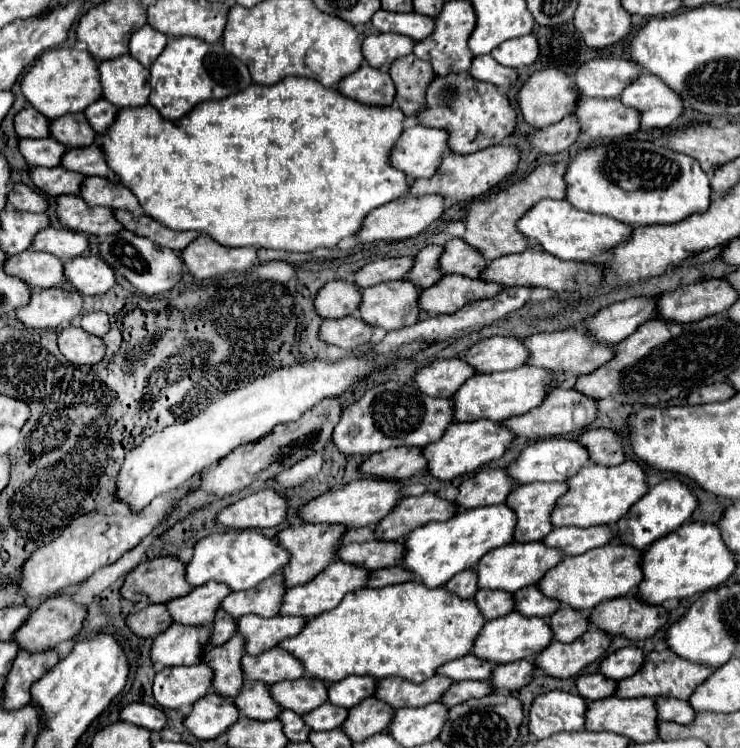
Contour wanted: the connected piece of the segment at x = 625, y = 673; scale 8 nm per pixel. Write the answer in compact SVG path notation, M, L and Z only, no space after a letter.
M625 647L625 649L619 649L611 655L607 655L599 667L599 671L603 675L607 675L609 679L615 679L615 681L621 681L621 679L627 679L631 675L635 675L641 665L643 665L643 651L639 647Z

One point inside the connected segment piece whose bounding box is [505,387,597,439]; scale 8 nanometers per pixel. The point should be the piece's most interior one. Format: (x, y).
(554, 417)

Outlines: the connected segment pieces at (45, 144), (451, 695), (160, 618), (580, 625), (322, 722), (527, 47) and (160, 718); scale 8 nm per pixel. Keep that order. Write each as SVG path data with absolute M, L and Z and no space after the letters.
M47 137L47 139L21 139L19 149L21 149L21 155L27 159L27 163L31 167L35 167L35 165L59 167L61 157L67 151L67 147L63 147L63 143L59 143L53 137Z
M457 681L453 683L453 687L445 693L445 697L441 699L447 707L453 707L457 703L469 701L473 697L485 697L489 693L493 693L495 689L491 687L489 681Z
M153 603L153 605L145 605L143 609L131 613L127 617L127 625L135 635L157 637L169 625L173 625L173 619L165 603Z
M561 605L559 611L549 617L549 625L551 625L557 641L571 643L571 641L579 639L589 629L591 623L589 623L589 617L585 611L573 609L569 605L567 607Z
M323 703L323 707L317 707L315 711L307 713L303 719L313 731L329 731L329 729L341 727L347 715L349 715L349 709L337 707L331 703Z
M533 35L509 39L491 51L493 59L505 67L527 67L539 57L539 43Z
M131 703L121 711L121 719L133 725L145 727L149 731L161 731L167 725L167 715L147 703Z

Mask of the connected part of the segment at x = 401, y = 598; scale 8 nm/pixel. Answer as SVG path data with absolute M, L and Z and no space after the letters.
M409 581L383 589L359 589L347 593L345 599L331 611L325 611L307 621L305 629L297 637L289 637L279 645L303 661L305 673L325 683L335 683L349 675L369 675L383 679L389 675L399 675L415 683L423 683L433 677L437 669L453 659L471 653L473 643L483 629L485 619L473 599L459 599L445 587L423 587L423 583Z

